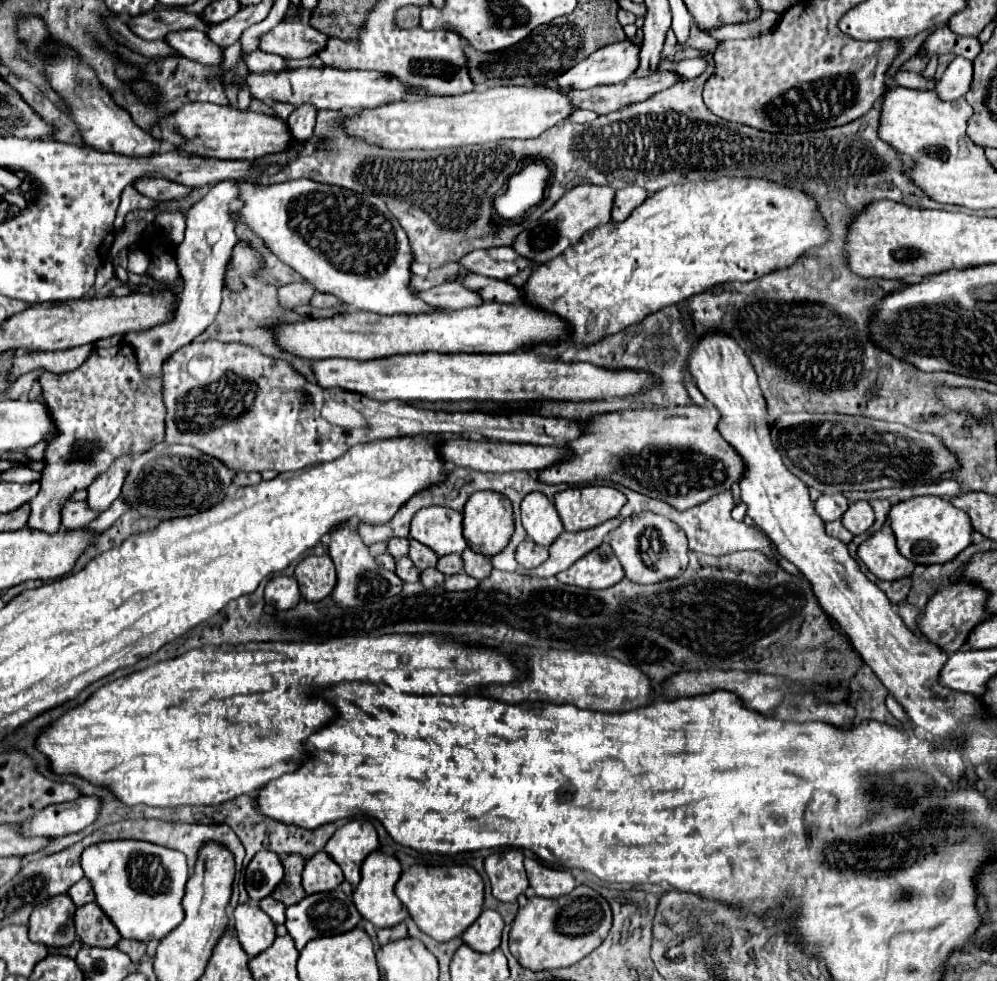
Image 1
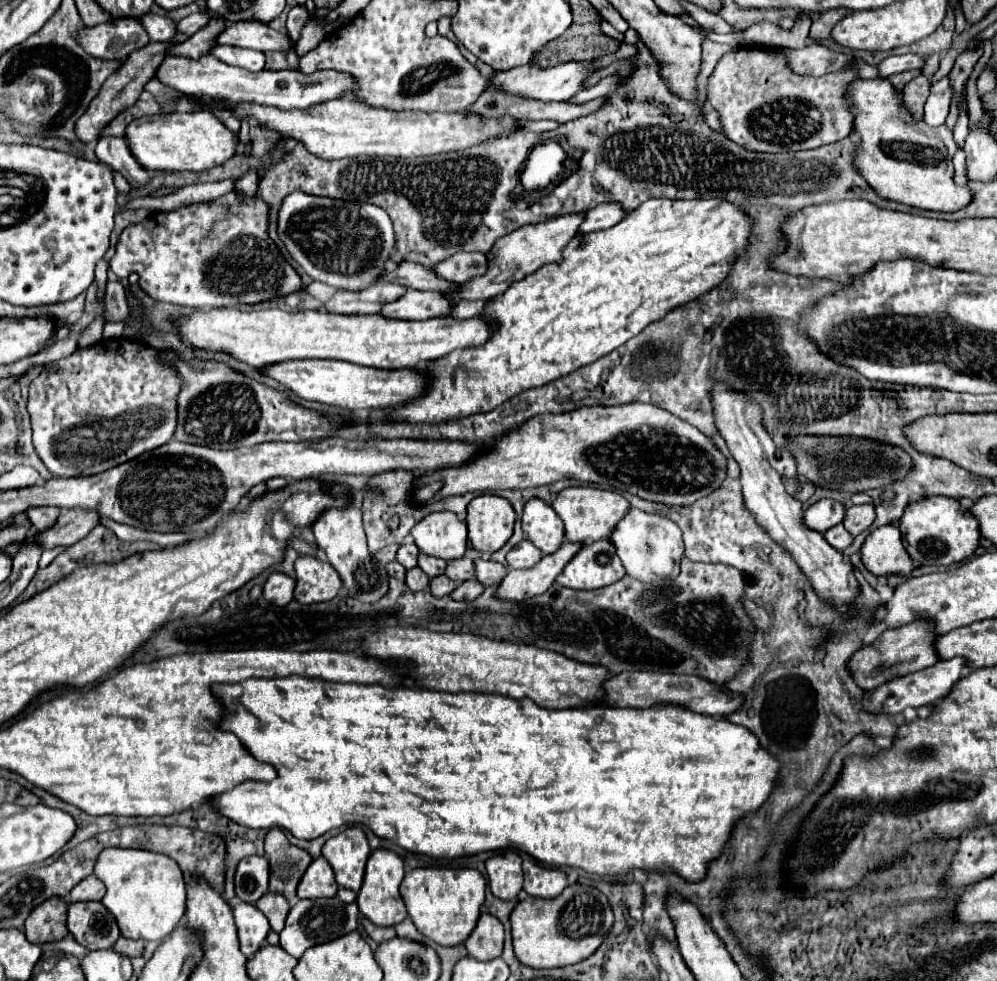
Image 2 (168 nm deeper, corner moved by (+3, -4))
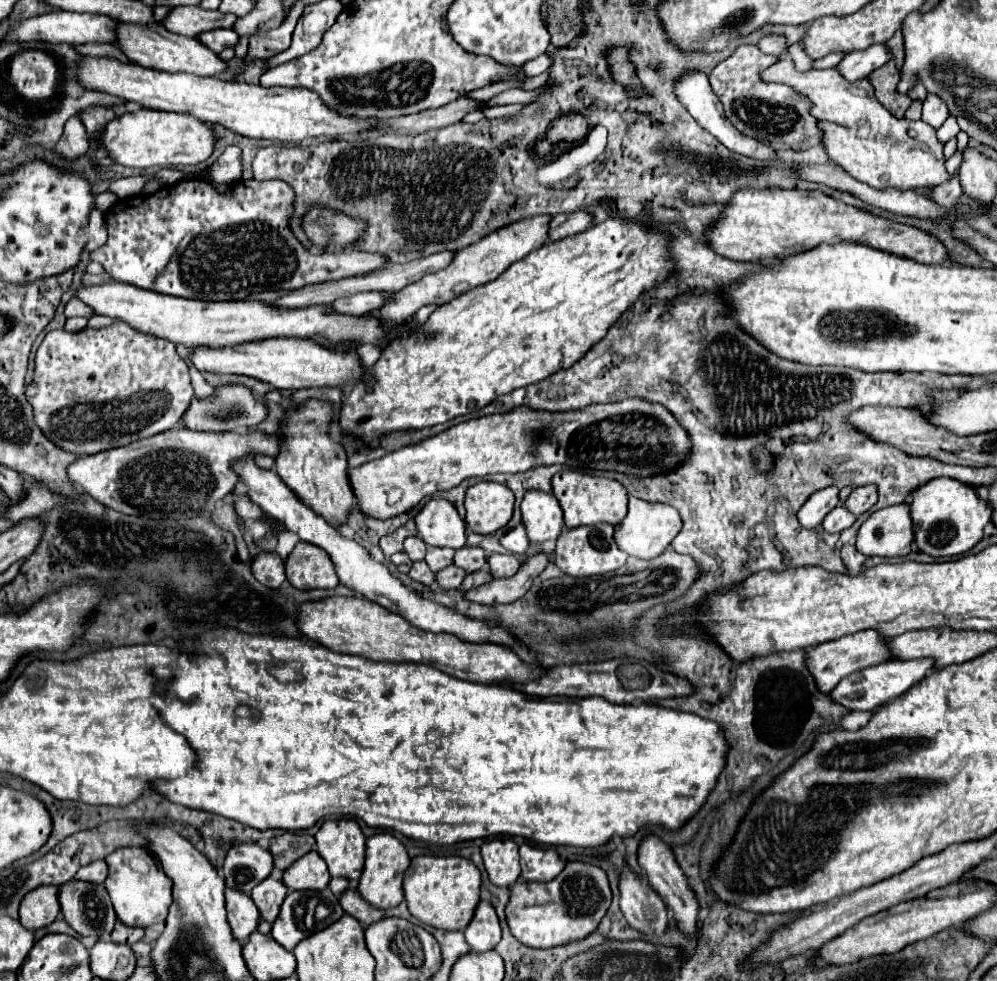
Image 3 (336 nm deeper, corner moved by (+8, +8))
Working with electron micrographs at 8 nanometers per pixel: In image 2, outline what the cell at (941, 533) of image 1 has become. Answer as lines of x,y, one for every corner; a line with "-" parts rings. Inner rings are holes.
945,496
911,502
901,518
899,528
907,544
905,548
917,566
951,566
963,562
973,556
981,538
977,518
969,510
963,510
959,500

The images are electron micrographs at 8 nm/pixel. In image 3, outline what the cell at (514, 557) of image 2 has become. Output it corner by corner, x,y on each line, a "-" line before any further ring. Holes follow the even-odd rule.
518,524
516,528
512,528
508,534
504,534
504,536
500,538
500,544
502,544
510,554
522,556
522,554
526,554
530,540
528,540
528,536
526,536
524,526

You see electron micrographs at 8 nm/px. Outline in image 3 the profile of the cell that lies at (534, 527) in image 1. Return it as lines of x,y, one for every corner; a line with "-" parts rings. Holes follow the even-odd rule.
528,490
520,504
522,524
532,542
554,540
562,532
562,508
552,494
540,490

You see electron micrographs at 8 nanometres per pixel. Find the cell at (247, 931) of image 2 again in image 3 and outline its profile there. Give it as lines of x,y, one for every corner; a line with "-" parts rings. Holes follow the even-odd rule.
226,890
226,910
228,910
228,920
232,926
234,938
244,944
248,936
256,930
260,914
256,904
252,904
252,898
244,892
236,890

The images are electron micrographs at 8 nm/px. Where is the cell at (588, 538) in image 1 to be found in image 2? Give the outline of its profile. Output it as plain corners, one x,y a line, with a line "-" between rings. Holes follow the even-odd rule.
563,544
557,552
543,556
533,568
529,570
511,570
505,580
499,584
495,596
499,600
525,600
529,596
543,594
555,578
561,574
561,570
567,566
567,562
577,554
581,544

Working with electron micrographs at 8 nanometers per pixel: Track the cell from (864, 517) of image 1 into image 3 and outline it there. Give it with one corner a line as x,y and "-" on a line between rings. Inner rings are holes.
868,484
868,486
860,486
860,488
854,488
852,494
842,502
842,506
846,510
850,510
854,516
862,516
864,512
868,512
878,500
878,494
876,494
876,486

